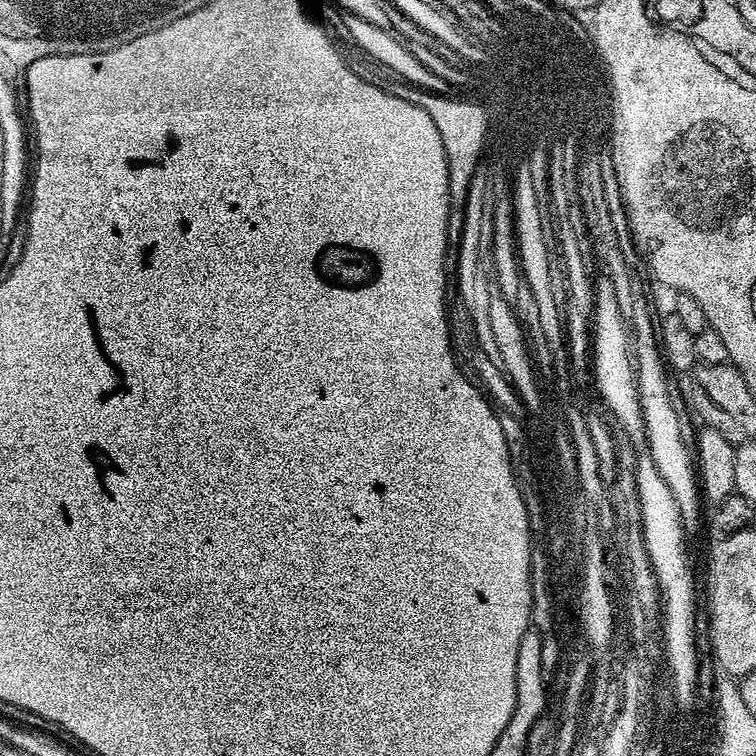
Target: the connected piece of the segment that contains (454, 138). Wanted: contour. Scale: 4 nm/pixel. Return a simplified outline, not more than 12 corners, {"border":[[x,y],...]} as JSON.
{"border":[[455,98],[420,104],[438,126],[450,210],[463,215],[490,118]]}

